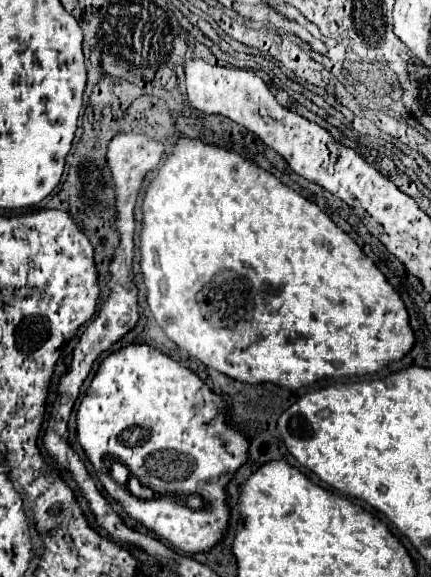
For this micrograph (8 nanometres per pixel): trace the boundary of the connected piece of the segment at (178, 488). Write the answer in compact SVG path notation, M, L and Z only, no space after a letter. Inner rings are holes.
M127 344L107 354L101 360L91 386L87 388L87 394L83 396L77 410L77 444L87 454L107 494L117 500L135 522L155 532L171 546L183 550L185 554L197 554L207 552L223 538L229 520L225 486L229 482L229 474L233 474L247 460L249 442L243 434L225 426L225 402L213 394L197 374L175 362L171 356L149 344ZM111 458L125 464L129 472L137 476L143 486L151 488L159 498L141 500L135 498L127 486L117 484L111 478ZM179 494L199 494L205 506L191 510L181 504L179 498L175 498Z

